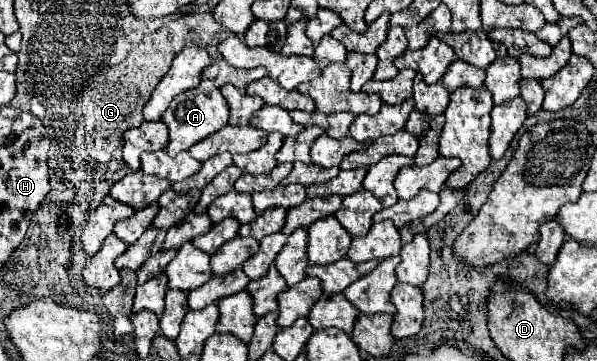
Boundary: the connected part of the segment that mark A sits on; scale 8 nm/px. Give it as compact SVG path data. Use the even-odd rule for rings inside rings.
M201 80L201 84L193 90L187 90L183 94L179 94L169 108L163 112L161 120L167 124L169 128L169 146L167 146L167 154L175 156L183 150L189 150L195 142L211 136L213 132L221 130L227 120L229 120L229 104L223 98L221 90L211 82L211 80Z

